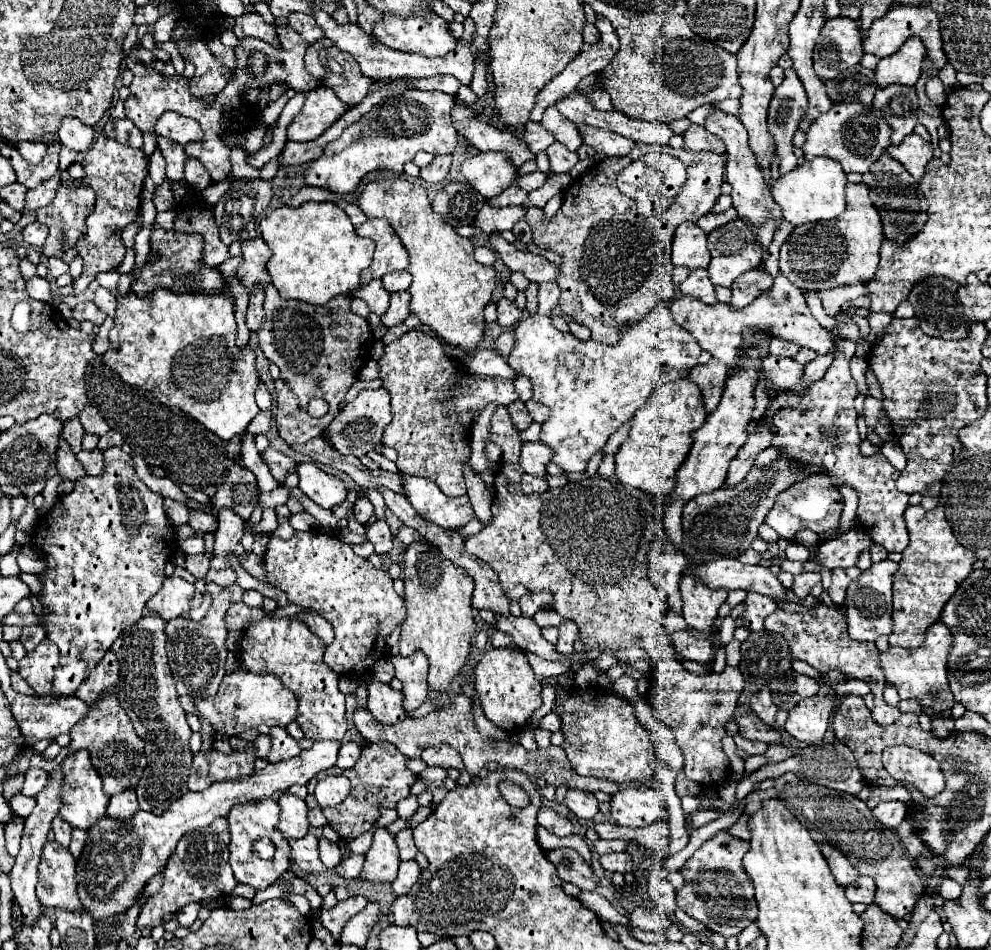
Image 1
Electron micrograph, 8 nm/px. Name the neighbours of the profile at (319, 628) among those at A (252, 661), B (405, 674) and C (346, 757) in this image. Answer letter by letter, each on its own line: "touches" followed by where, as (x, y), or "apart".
A: touches (311, 631)
B: apart
C: apart

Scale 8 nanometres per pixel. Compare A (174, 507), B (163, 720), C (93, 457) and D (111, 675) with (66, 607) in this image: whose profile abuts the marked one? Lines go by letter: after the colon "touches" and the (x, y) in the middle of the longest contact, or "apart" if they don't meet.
A: touches (165, 512)
B: touches (119, 635)
C: touches (102, 468)
D: touches (89, 671)

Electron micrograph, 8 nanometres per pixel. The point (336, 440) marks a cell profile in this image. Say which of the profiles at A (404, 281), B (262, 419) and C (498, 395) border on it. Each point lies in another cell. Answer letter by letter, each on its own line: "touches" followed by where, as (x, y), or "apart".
A: apart
B: apart
C: touches (390, 411)

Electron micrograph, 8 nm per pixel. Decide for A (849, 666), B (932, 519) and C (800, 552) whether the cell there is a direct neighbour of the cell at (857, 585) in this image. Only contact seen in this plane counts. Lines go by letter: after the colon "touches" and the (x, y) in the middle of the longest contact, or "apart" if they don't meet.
A: touches (852, 636)
B: touches (892, 600)
C: apart

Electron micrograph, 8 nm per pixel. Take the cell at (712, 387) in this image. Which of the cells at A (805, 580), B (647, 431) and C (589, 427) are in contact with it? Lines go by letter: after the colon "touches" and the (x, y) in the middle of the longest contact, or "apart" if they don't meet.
A: apart
B: touches (700, 391)
C: touches (691, 369)

